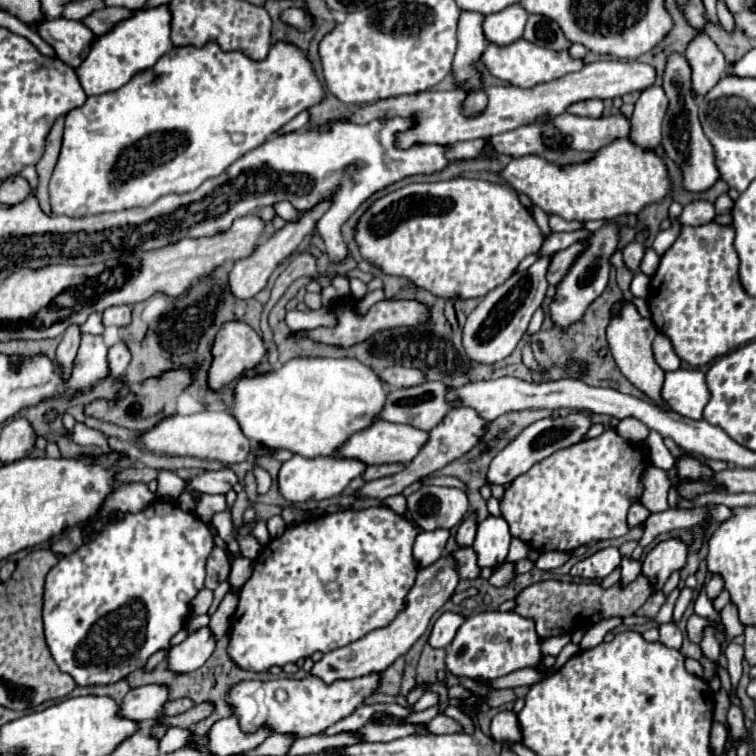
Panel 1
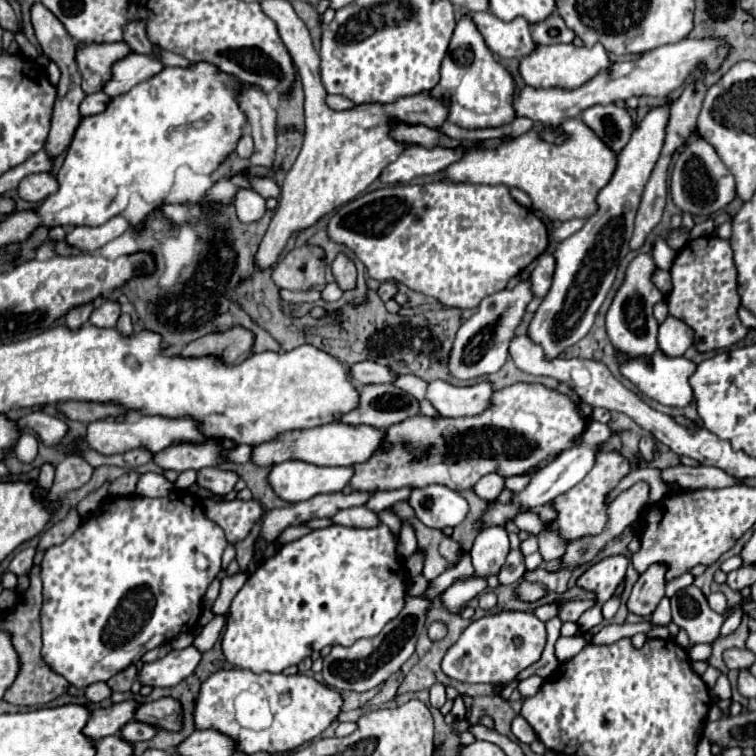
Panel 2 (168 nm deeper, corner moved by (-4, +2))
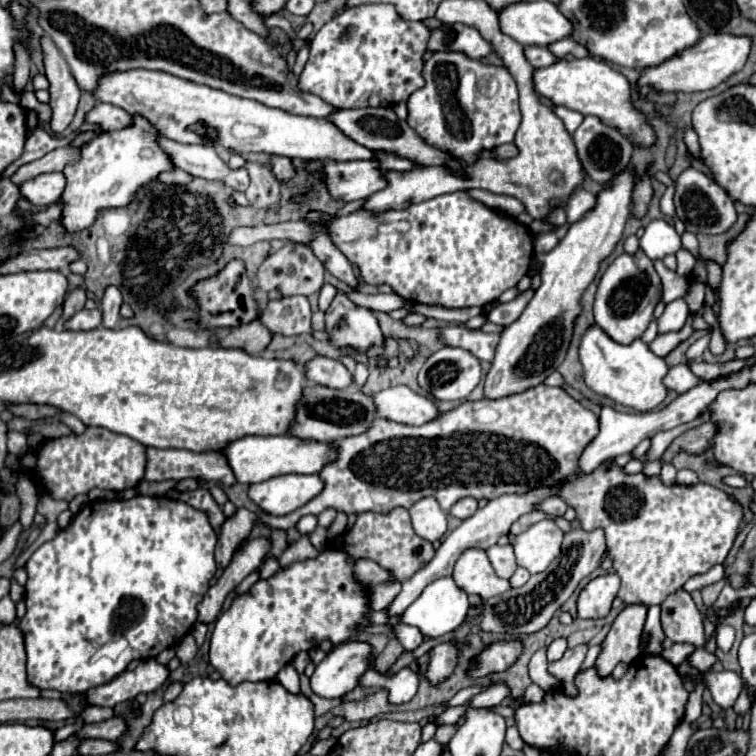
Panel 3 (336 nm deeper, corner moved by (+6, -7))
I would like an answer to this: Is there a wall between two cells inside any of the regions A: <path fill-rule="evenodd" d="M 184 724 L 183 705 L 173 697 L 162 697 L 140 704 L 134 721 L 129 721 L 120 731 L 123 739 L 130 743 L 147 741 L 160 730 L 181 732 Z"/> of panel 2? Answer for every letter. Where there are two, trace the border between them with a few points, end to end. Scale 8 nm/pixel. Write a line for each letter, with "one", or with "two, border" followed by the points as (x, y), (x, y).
A: two, border (134, 720), (149, 722), (160, 729)

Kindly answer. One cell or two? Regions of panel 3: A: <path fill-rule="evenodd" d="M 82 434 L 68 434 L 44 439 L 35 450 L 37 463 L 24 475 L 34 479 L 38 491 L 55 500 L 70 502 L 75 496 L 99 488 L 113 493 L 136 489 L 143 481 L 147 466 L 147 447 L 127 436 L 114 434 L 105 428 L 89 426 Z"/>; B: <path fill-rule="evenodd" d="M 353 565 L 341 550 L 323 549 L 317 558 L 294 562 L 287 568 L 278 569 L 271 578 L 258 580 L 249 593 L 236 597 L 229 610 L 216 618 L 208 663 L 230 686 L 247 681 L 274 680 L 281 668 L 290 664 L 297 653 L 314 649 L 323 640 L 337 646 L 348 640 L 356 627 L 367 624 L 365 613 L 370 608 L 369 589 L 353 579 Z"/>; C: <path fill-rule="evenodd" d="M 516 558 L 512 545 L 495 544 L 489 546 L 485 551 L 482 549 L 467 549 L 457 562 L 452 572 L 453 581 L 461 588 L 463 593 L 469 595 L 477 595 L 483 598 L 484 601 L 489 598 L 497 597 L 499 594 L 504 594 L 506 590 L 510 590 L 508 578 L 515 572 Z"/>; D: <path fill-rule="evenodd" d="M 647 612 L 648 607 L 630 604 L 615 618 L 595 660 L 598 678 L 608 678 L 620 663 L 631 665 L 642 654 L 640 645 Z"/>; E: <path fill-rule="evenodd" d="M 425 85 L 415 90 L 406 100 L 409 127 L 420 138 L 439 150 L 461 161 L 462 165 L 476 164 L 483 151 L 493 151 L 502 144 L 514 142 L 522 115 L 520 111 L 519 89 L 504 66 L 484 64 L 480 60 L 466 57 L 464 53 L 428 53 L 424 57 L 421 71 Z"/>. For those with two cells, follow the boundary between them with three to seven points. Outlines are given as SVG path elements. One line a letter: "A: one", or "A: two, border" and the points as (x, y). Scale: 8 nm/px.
A: one
B: one
C: two, border (484, 551), (492, 569), (500, 577), (507, 580)
D: one
E: one

